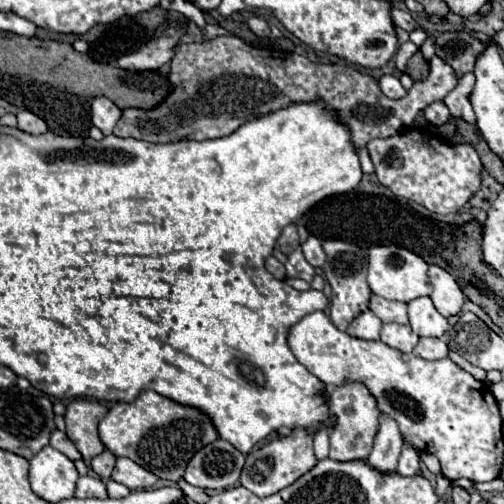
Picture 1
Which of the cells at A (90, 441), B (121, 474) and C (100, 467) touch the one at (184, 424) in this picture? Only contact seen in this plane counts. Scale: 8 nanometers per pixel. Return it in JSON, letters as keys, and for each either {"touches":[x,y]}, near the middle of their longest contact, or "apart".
{"A":{"touches":[97,428]},"B":{"touches":[141,466]},"C":{"touches":[111,452]}}

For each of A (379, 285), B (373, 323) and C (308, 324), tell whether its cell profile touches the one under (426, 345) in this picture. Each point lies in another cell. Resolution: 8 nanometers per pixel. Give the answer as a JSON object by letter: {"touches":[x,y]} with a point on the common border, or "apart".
{"A":"apart","B":"apart","C":{"touches":[429,359]}}

